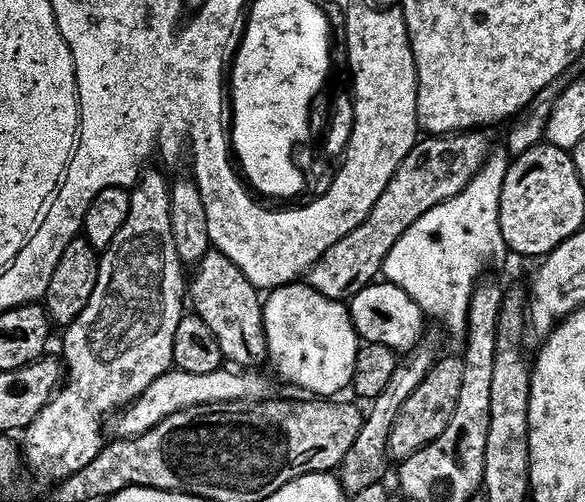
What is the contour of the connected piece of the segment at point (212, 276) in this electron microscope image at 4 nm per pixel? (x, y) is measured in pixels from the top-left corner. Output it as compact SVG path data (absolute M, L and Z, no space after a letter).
M210 250L194 266L196 272L190 276L190 283L187 285L186 292L192 296L191 311L202 322L206 322L214 338L218 338L218 346L222 350L225 361L231 362L236 366L256 366L252 364L264 364L268 347L266 346L266 334L264 333L264 309L262 307L261 293L226 258L226 254Z

